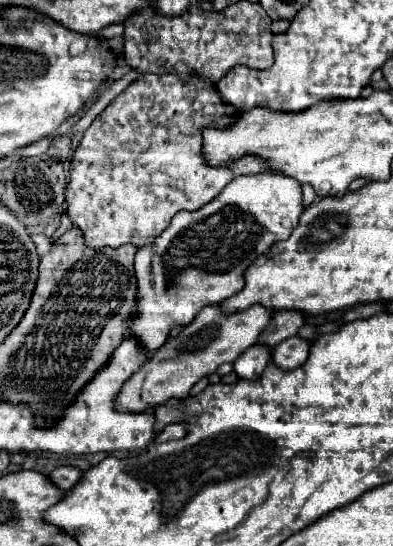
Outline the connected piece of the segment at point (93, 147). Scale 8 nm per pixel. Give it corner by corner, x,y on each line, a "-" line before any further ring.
145,74
129,84
89,126
79,148
71,160
71,180
65,190
67,214
75,228
83,232
87,246
119,248
121,244
145,246
153,242
169,224
171,218
181,210
197,210
211,202
221,188
227,186
237,174
273,172
265,160
245,156
241,162
229,168
209,168
201,156
201,128
225,128
237,120
237,110
223,100
209,80
189,76
187,84
175,74

